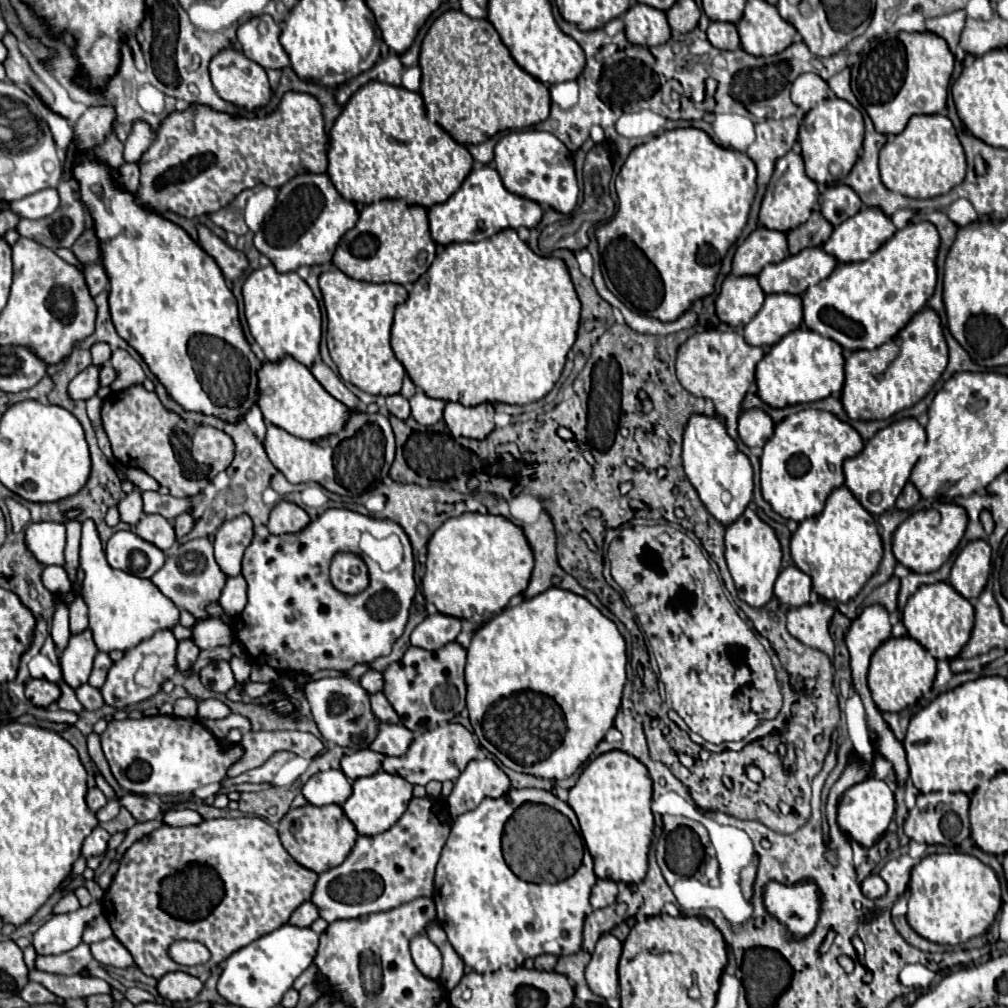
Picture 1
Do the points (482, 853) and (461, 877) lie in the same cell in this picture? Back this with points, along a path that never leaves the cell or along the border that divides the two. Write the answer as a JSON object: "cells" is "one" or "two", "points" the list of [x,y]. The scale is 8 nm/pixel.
{"cells":"one","points":[[469,865]]}

